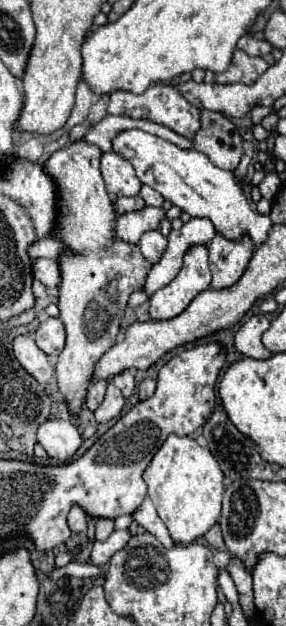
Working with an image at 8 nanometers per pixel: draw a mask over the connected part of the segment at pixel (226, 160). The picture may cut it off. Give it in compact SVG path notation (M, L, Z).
M202 110L202 128L194 136L194 150L206 154L214 166L236 170L242 158L242 136L228 116Z

